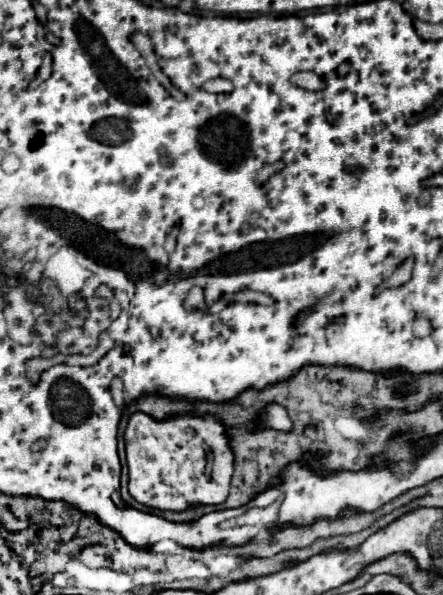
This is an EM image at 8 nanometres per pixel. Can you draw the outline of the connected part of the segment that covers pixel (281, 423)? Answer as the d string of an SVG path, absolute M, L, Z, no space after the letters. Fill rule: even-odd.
M270 404L266 408L266 414L264 414L264 424L268 428L274 428L274 430L290 430L292 428L292 422L288 418L288 414L284 412L284 408L280 408L278 404Z

